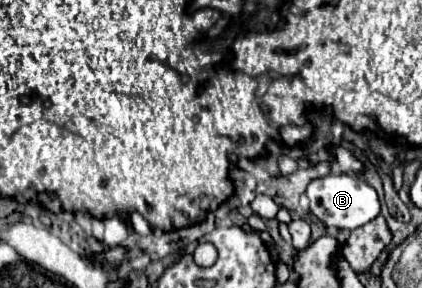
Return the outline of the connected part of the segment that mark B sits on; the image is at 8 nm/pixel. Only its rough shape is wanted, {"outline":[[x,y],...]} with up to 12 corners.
{"outline":[[355,175],[309,183],[311,213],[357,229],[381,213],[377,191]]}

